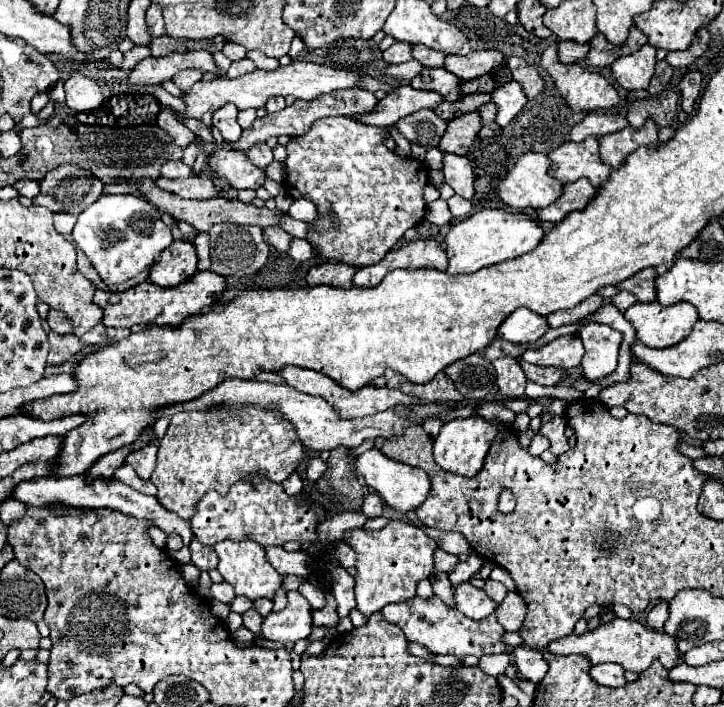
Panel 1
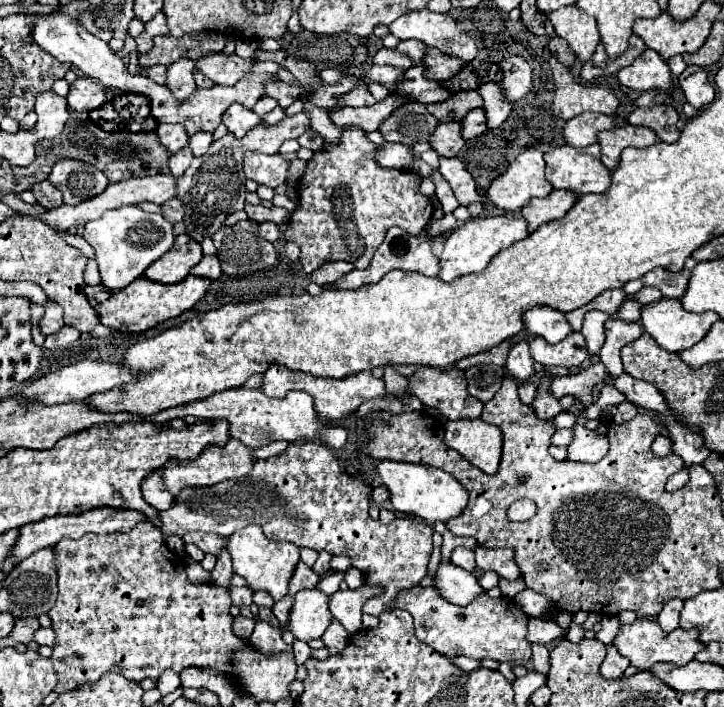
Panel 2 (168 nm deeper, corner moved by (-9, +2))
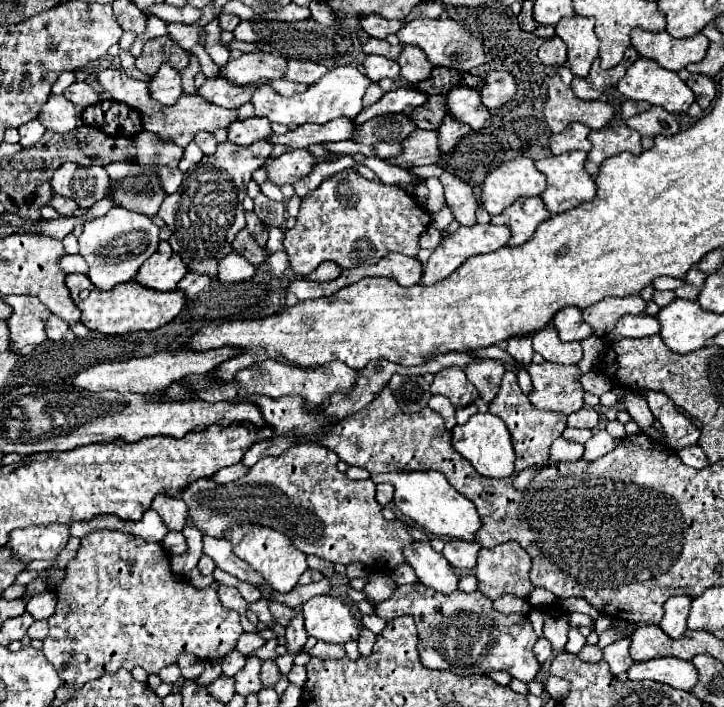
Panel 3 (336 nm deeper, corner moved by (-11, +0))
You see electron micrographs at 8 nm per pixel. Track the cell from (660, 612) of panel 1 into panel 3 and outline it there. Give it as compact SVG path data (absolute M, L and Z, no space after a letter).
M678 595L678 597L670 597L666 603L664 603L664 619L660 621L660 629L672 637L672 639L678 639L684 631L686 631L686 619L688 619L688 613L690 613L690 597L684 597L684 595Z

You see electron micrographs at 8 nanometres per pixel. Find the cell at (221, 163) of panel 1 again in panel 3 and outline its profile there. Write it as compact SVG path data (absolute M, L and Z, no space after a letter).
M290 149L280 157L270 157L262 169L266 171L268 181L282 187L286 183L296 183L300 177L308 175L312 167L314 157L306 149Z

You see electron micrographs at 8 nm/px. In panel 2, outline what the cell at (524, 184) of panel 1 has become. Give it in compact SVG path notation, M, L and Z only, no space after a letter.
M536 149L520 153L488 187L490 201L512 213L520 211L532 197L546 197L550 193L552 187L544 177L544 157Z

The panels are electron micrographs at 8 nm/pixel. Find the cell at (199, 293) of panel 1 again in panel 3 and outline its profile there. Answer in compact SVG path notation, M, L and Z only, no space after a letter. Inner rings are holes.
M68 275L66 281L72 299L76 301L76 305L82 309L82 323L94 331L106 333L106 335L124 335L124 333L132 333L132 331L152 331L158 329L166 323L170 323L186 305L188 297L184 295L184 291L152 291L136 281L126 283L126 285L116 285L116 289L112 291L98 291L92 281L86 275ZM88 289L90 295L88 299L80 297L80 291Z

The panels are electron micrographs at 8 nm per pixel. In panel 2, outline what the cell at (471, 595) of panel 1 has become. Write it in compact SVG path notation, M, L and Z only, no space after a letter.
M440 561L432 581L434 589L456 605L466 605L478 597L478 593L484 593L484 589L478 585L478 579L472 573L456 567L452 561Z

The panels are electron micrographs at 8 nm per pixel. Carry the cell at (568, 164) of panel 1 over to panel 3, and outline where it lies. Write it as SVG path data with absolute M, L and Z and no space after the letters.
M568 151L536 161L536 167L548 177L548 189L540 197L550 213L562 213L596 197L596 181L588 175L584 163L584 151Z

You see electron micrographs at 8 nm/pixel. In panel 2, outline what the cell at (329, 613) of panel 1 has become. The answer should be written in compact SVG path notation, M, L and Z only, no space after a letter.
M332 623L326 633L322 635L322 643L324 647L330 651L330 655L338 655L344 651L344 647L348 645L348 635L346 635L346 629L340 625L340 623Z

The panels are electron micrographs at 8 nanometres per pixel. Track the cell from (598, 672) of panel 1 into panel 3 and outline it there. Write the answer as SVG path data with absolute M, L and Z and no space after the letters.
M620 639L620 641L604 647L604 659L608 661L612 675L624 673L624 671L628 671L632 667L628 647L630 647L630 639Z

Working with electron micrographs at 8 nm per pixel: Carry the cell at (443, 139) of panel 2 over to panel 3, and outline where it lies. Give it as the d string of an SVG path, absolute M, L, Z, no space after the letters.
M416 129L404 143L404 151L398 157L390 157L388 163L400 165L400 167L416 167L416 165L430 165L438 163L442 157L442 151L438 147L438 131L424 131Z

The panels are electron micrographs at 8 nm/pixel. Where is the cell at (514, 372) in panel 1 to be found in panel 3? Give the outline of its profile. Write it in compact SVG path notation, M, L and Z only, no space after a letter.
M512 337L512 339L508 341L508 345L506 345L506 351L508 351L518 363L524 363L524 365L530 363L530 361L532 361L532 355L534 355L530 337Z

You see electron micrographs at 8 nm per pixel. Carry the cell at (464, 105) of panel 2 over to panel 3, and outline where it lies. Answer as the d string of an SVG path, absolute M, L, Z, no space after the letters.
M432 95L432 99L428 99L422 107L414 109L410 113L414 117L414 123L422 129L438 129L440 123L444 121L444 117L448 115L448 105L446 105L446 97L444 95Z

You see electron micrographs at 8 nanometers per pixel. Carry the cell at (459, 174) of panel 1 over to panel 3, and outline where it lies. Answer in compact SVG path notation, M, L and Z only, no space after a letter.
M444 171L440 175L440 181L444 185L444 195L446 195L446 205L452 209L456 221L460 225L474 225L476 223L476 217L474 217L474 211L478 207L478 201L474 197L474 191L472 187L462 181L460 177Z

